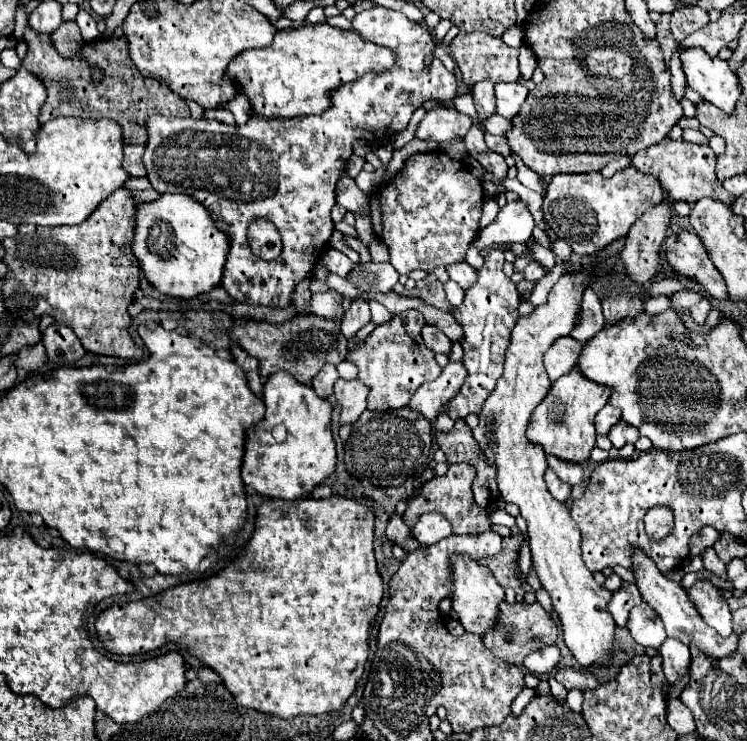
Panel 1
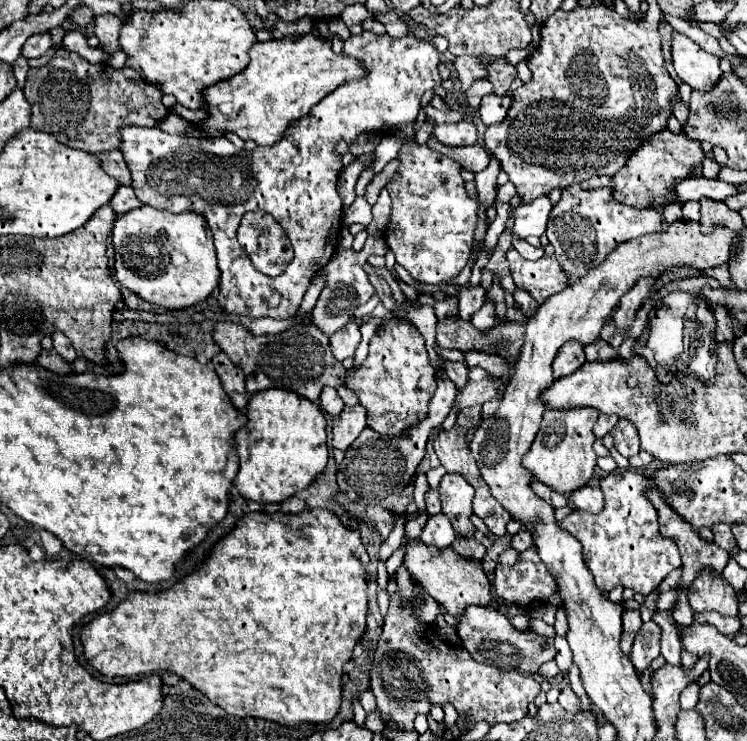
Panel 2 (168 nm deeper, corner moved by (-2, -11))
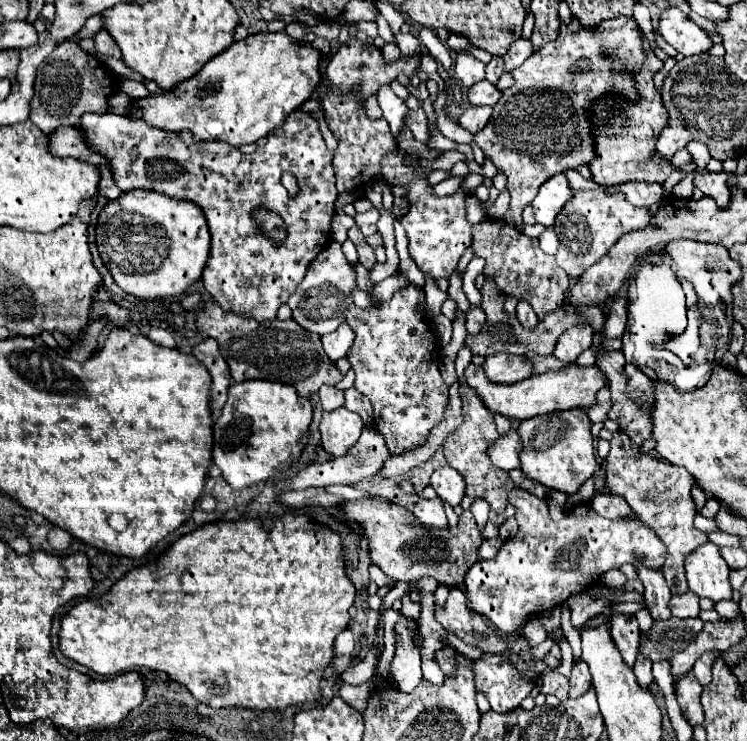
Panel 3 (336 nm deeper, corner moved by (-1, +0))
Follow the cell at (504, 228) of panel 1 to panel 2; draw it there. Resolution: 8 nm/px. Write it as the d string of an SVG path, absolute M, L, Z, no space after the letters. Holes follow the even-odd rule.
M539 196L533 200L533 204L521 204L515 208L513 216L513 234L521 240L529 236L541 236L547 226L547 216L551 212L553 204L547 196Z

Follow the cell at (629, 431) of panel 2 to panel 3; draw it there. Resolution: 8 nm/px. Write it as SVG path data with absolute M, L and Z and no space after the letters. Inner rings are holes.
M596 351L596 363L606 373L612 391L612 409L608 419L616 421L620 429L636 443L642 445L650 439L650 409L654 409L654 383L636 365L626 363L620 351Z

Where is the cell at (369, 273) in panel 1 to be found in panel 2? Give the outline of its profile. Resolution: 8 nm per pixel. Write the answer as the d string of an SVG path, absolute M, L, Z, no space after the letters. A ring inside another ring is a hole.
M369 236L361 251L355 252L351 248L343 248L337 246L335 256L329 260L329 264L323 268L323 274L327 276L327 286L321 292L315 308L313 308L313 324L319 326L327 336L331 336L333 332L337 332L343 326L343 310L353 310L359 304L365 304L373 294L375 288L373 284L367 280L367 274L363 272L363 265L369 256L384 256L387 251L385 240L382 237L376 238Z

